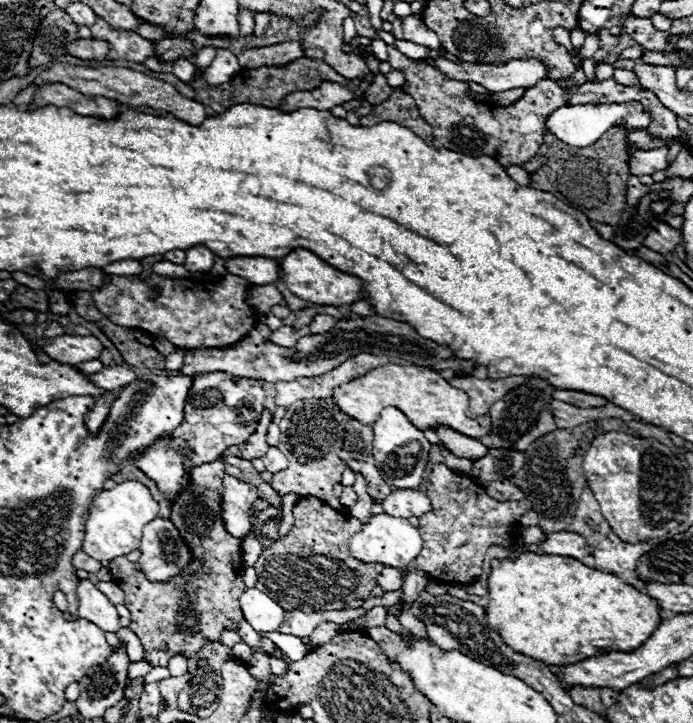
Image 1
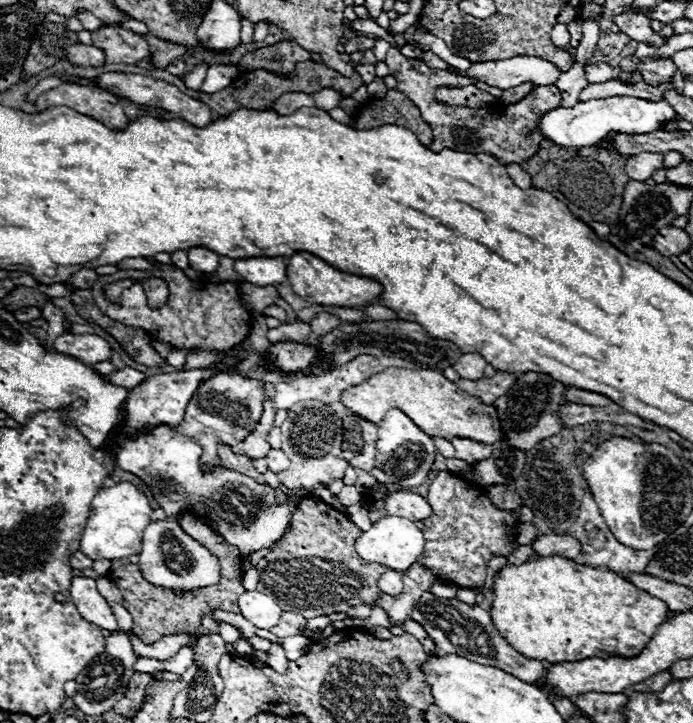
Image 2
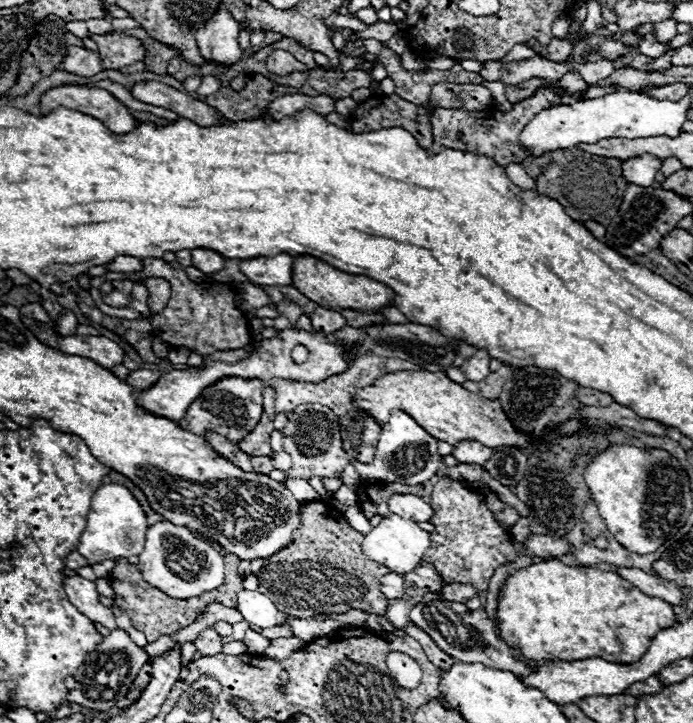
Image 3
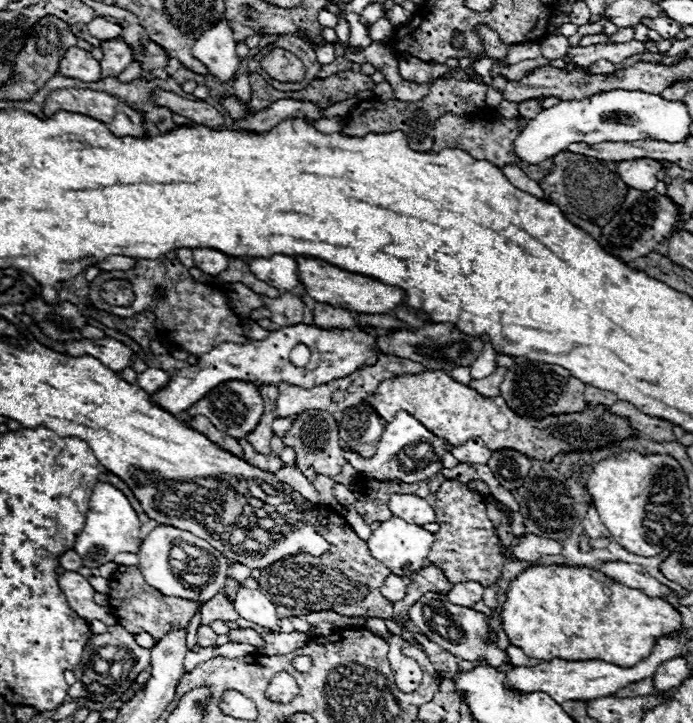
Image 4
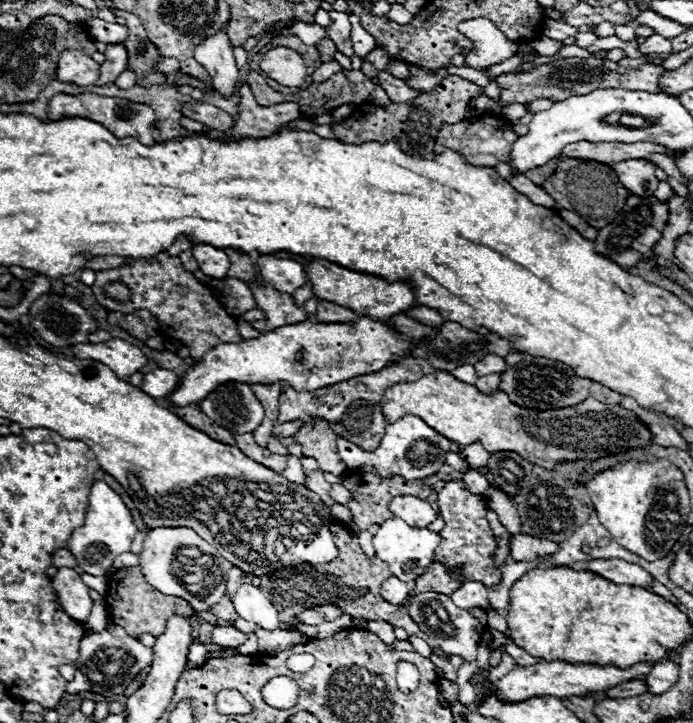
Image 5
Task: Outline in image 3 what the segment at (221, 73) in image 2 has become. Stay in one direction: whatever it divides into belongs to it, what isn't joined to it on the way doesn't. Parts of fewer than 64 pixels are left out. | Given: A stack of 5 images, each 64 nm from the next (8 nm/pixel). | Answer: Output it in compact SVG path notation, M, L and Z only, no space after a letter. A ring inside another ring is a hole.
M206 76L196 92L198 92L200 96L210 96L210 94L214 94L214 92L220 90L220 88L222 88L222 82L220 82L218 76Z

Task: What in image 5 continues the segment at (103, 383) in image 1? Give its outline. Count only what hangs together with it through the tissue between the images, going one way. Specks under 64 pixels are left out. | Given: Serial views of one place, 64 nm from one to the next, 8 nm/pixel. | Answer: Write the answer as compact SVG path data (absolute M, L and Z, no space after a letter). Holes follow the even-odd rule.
M154 368L152 372L144 374L144 380L142 380L140 388L146 394L150 394L152 398L164 398L166 394L170 394L174 390L176 384L178 384L178 376L172 370Z

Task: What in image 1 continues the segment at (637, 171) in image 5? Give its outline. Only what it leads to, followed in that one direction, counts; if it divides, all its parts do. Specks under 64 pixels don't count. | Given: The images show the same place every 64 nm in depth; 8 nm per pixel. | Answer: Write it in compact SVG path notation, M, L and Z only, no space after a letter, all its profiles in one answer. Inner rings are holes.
M668 146L652 148L652 150L636 150L630 160L630 172L634 176L654 174L656 170L666 170L668 164Z

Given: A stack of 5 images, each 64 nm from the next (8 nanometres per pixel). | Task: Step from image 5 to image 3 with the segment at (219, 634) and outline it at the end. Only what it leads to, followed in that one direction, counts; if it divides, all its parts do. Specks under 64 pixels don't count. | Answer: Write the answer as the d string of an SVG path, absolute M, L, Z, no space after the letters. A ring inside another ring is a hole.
M246 630L246 636L244 636L242 642L252 650L252 654L264 654L264 650L270 646L270 640L260 636L254 630Z

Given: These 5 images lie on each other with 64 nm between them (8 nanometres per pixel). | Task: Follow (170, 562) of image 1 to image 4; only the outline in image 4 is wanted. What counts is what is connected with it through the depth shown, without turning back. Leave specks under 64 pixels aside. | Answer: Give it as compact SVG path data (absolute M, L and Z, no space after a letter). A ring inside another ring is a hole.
M170 524L156 526L142 542L142 548L138 552L138 568L144 576L144 580L158 588L164 596L174 598L186 598L186 600L198 600L206 604L210 598L220 594L226 582L228 572L228 560L212 548L206 540L194 536L188 530L174 528Z

